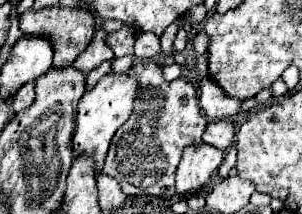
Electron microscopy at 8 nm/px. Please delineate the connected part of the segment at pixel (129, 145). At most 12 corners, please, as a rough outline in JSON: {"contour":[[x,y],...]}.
{"contour":[[153,60],[101,172],[129,196],[175,194],[183,148],[203,142],[195,88]]}

